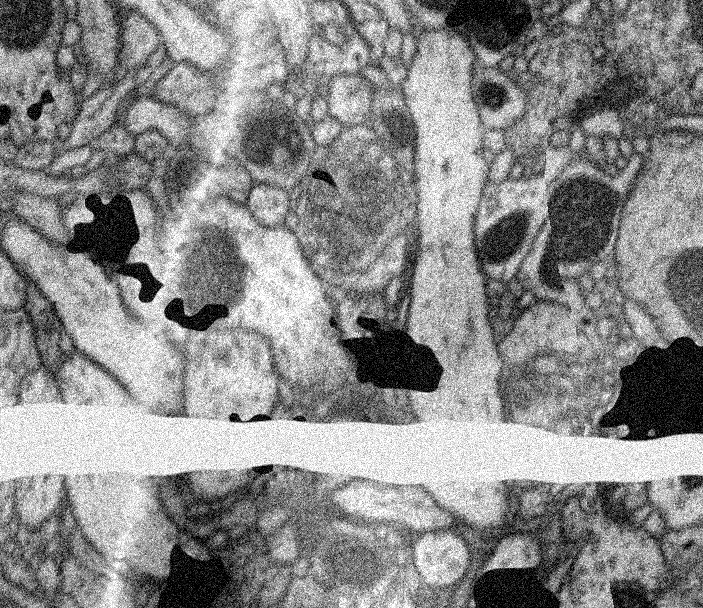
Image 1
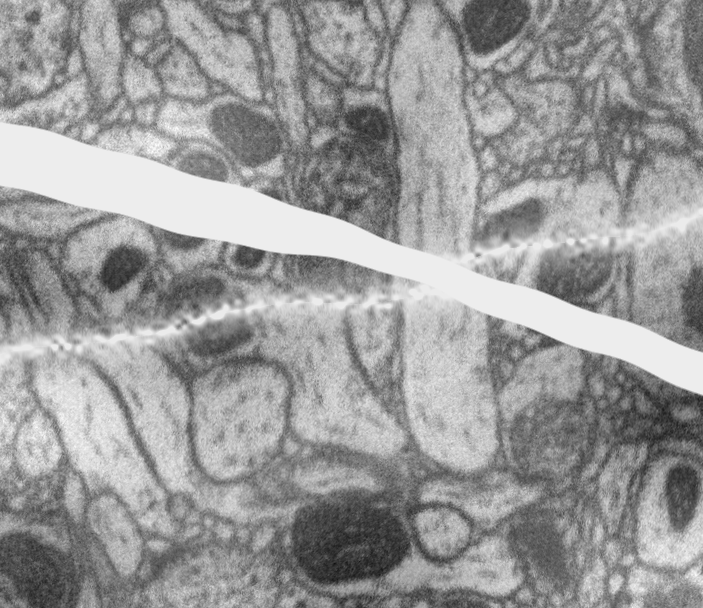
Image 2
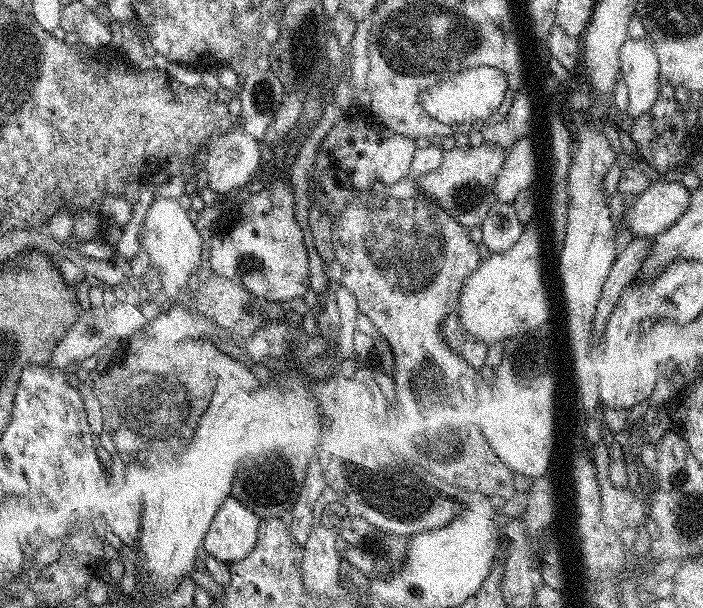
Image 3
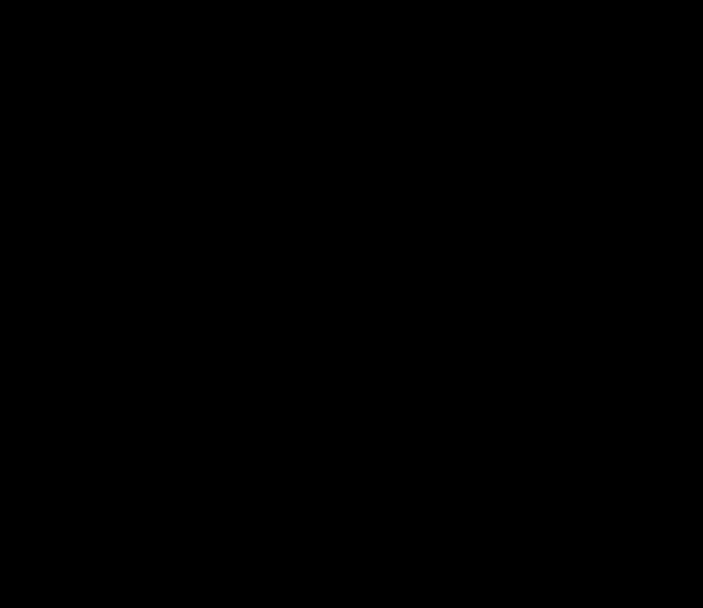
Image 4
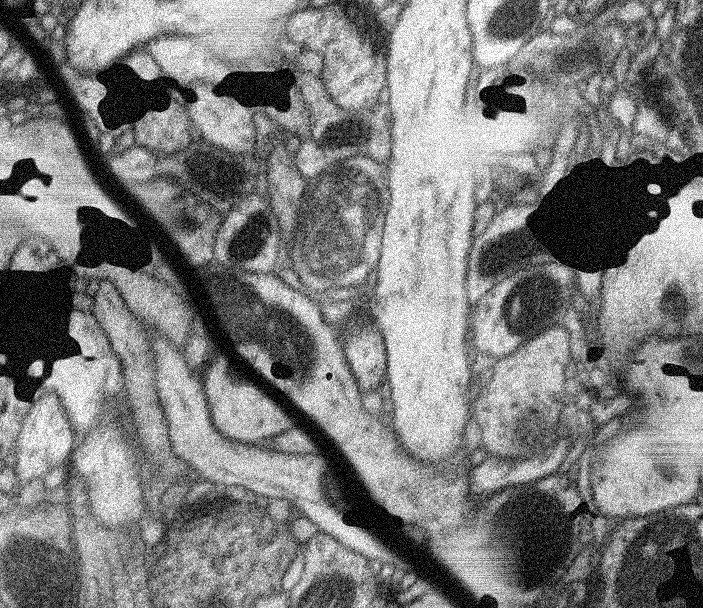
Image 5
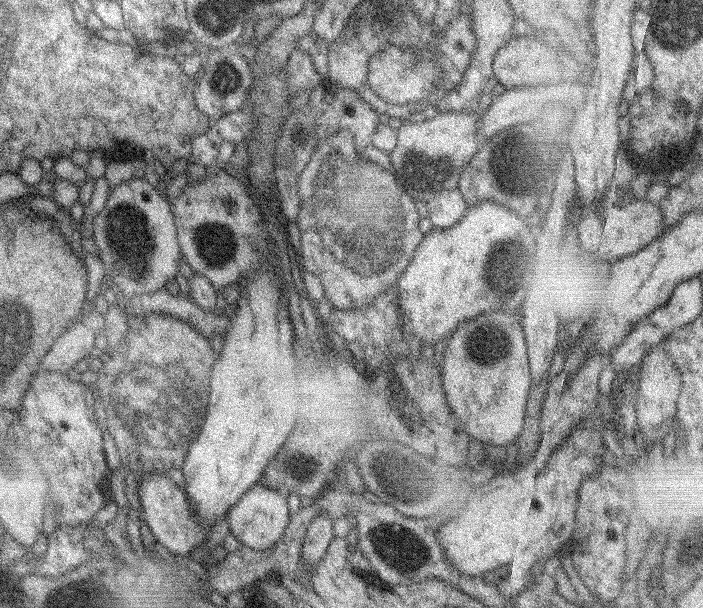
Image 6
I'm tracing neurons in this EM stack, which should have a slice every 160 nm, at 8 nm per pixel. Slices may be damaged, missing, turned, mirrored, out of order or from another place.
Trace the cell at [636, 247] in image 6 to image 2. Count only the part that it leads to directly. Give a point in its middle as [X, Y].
[110, 259]

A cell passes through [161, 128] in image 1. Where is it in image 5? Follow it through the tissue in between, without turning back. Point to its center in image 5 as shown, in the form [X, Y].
[91, 93]

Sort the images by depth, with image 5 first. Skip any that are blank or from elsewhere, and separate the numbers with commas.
5, 2, 1, 6, 3

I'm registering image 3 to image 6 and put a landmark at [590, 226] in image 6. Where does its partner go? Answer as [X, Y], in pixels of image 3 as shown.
[586, 253]

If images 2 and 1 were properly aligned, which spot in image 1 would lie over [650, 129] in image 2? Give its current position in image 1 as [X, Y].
[653, 92]

